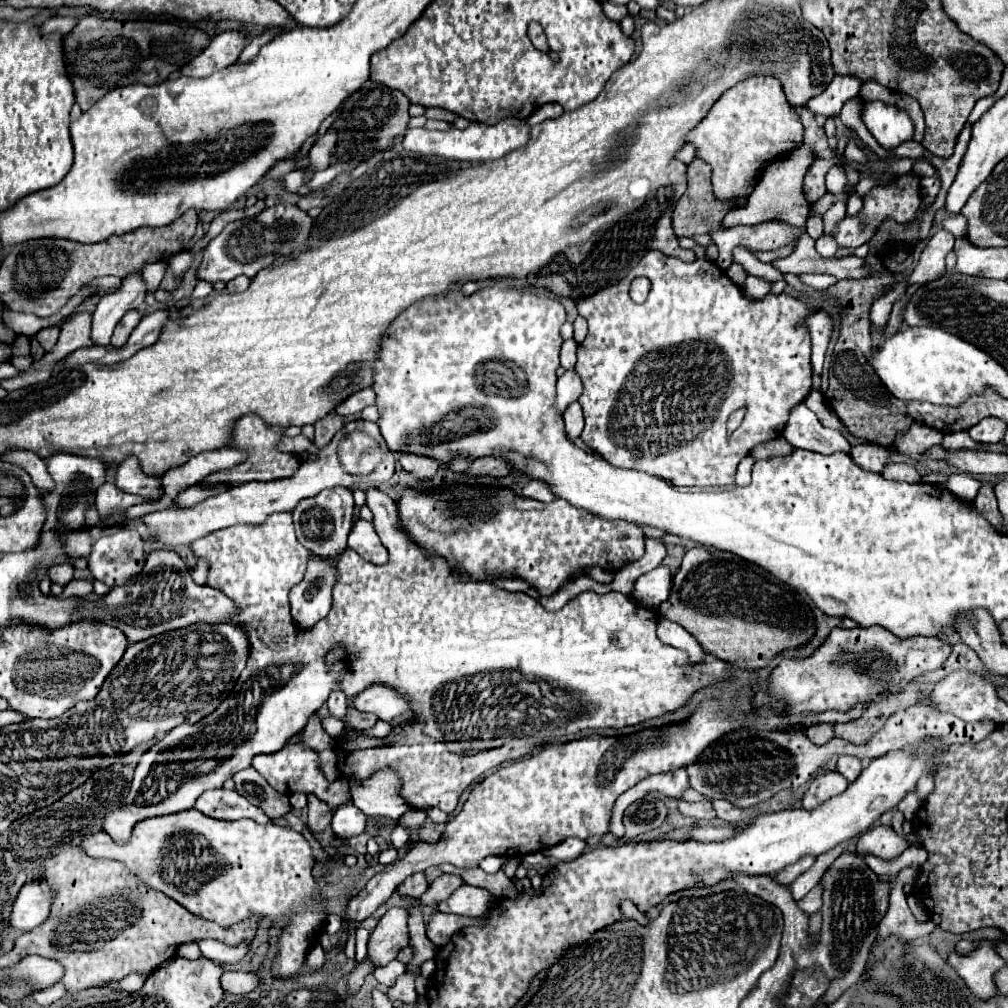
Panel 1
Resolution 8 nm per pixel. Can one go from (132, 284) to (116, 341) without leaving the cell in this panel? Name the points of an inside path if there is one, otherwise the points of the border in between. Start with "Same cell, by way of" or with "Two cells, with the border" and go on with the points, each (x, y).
Two cells, with the border (110, 344), (115, 327), (123, 318), (123, 315), (126, 315), (127, 311), (137, 310)

